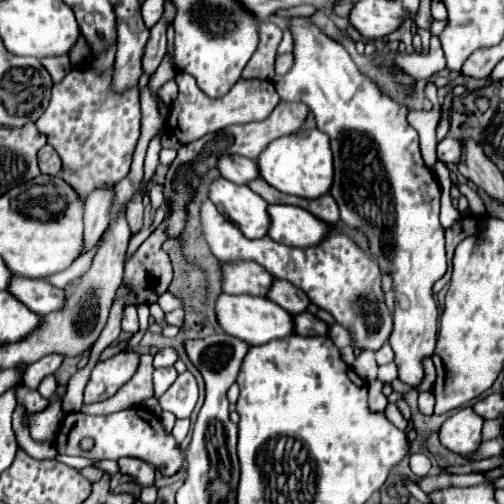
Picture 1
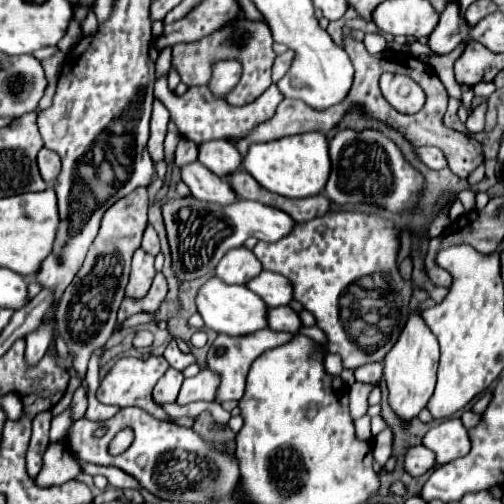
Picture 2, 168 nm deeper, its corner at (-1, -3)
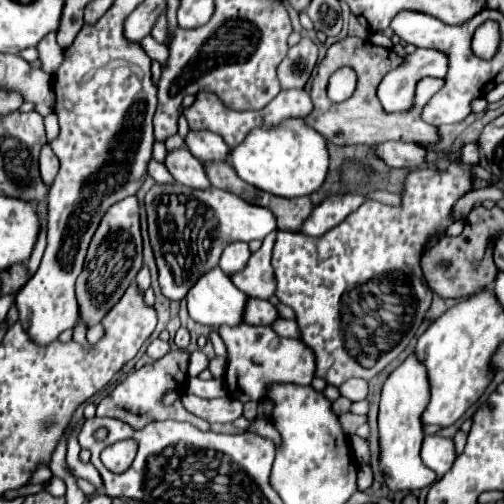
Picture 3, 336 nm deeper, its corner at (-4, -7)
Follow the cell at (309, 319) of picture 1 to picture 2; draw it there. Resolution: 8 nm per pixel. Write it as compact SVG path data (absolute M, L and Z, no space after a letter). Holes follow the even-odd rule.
M271 307L269 309L269 329L297 333L301 329L299 315L291 307Z

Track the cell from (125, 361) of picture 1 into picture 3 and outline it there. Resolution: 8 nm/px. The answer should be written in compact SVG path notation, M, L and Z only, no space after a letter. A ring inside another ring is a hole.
M172 351L168 355L164 355L162 359L154 361L152 365L144 365L142 369L130 373L122 383L118 383L114 387L114 391L104 397L100 403L98 403L98 409L96 409L96 415L98 417L114 417L114 419L120 419L120 421L126 421L132 429L142 429L146 427L148 423L152 421L166 421L166 419L174 419L174 421L186 421L186 423L192 423L194 427L198 427L200 431L208 431L210 429L210 423L188 413L180 401L176 401L174 405L166 407L162 405L162 395L168 391L168 389L176 389L180 395L184 393L184 379L188 377L188 351Z

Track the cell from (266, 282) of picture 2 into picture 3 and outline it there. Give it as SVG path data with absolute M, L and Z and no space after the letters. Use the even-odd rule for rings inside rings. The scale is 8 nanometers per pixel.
M276 233L268 235L264 239L262 247L256 253L252 253L248 267L244 267L244 271L232 275L232 283L240 291L244 291L248 297L270 299L276 293L276 277L274 277L274 269L270 265L274 239L276 239Z

